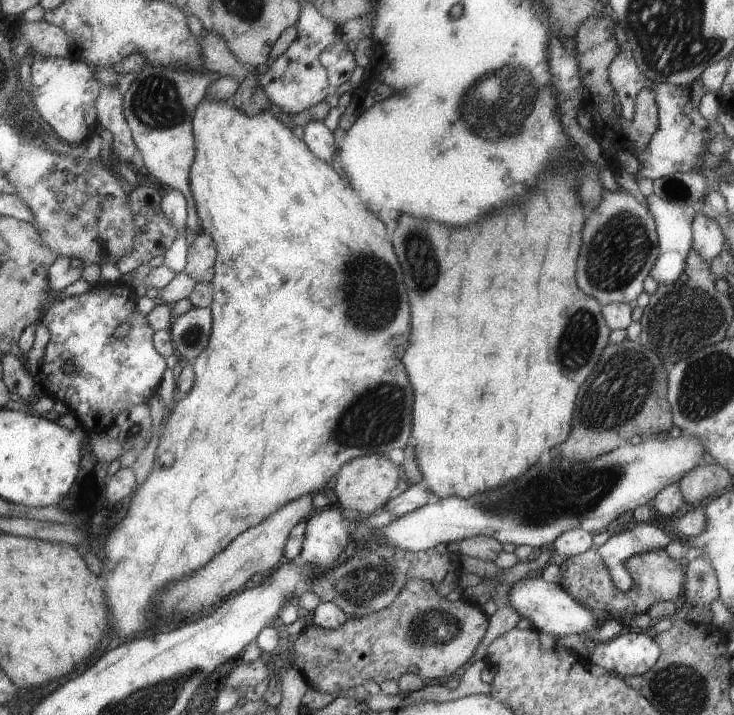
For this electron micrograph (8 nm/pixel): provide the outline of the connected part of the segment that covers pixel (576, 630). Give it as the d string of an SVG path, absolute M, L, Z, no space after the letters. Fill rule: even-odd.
M530 573L515 581L508 590L506 600L511 609L531 622L531 627L538 632L564 637L570 634L583 635L600 628L594 620L594 614L586 606L579 604L561 585L543 580L543 577Z

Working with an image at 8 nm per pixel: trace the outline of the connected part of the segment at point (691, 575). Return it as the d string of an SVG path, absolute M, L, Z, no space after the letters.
M695 558L685 562L685 582L688 596L683 601L689 601L691 606L708 607L711 600L718 598L716 576L708 560Z

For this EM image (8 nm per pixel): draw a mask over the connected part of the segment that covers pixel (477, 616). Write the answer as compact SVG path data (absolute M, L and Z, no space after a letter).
M415 578L409 580L398 592L397 598L395 598L389 606L382 608L381 611L375 611L360 617L350 617L346 621L343 621L341 626L334 629L322 629L313 623L305 625L294 641L293 667L304 676L309 687L313 687L319 692L330 695L333 692L339 692L341 689L343 691L351 688L362 689L362 685L365 684L366 681L375 682L379 685L382 680L397 680L405 673L413 673L414 675L420 676L425 682L435 680L435 678L445 678L445 676L452 677L455 669L461 667L462 664L474 654L475 650L477 650L478 644L481 643L482 636L485 634L487 627L488 617L485 616L480 605L467 600L465 597L461 597L457 601L447 601L445 598L441 598L441 595L437 594L433 588L428 591L428 582L426 580Z

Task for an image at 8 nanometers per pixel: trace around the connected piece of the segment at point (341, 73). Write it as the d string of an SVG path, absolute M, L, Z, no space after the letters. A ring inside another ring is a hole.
M338 28L334 43L324 48L318 59L321 66L326 70L328 84L333 90L348 80L351 71L356 66L353 53L340 41Z

